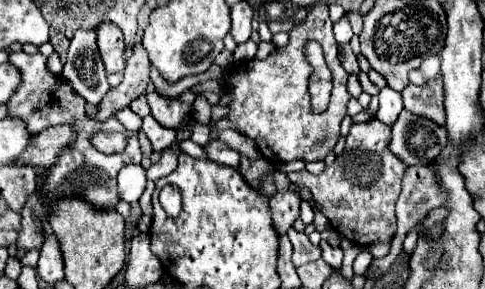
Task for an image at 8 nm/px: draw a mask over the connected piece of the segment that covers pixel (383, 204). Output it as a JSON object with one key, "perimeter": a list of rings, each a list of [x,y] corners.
{"perimeter":[[[380,120],[358,124],[346,138],[346,150],[354,152],[358,162],[336,160],[318,176],[308,170],[288,174],[292,184],[304,184],[312,190],[314,202],[320,206],[320,212],[328,218],[330,226],[354,244],[390,244],[396,232],[394,204],[402,190],[406,166],[392,152],[388,152],[388,138],[390,128]]]}

